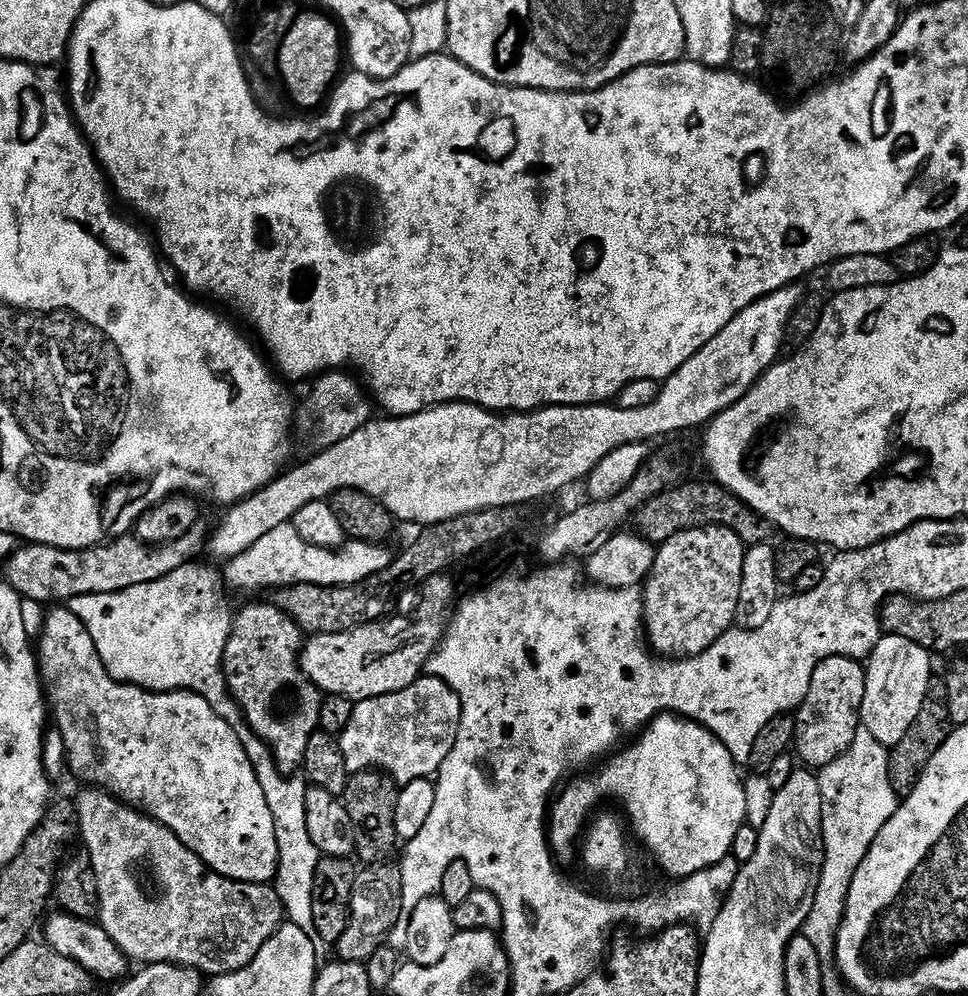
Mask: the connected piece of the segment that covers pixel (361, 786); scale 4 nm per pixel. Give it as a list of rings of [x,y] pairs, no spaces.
[[[369,770],[367,772],[357,772],[348,776],[348,785],[343,794],[343,802],[346,810],[350,810],[350,819],[354,821],[356,827],[356,856],[359,863],[364,866],[380,866],[384,860],[398,845],[398,837],[395,830],[395,808],[398,793],[398,785],[387,772],[379,770]]]

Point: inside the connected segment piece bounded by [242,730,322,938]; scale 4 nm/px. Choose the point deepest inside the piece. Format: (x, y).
(299, 858)

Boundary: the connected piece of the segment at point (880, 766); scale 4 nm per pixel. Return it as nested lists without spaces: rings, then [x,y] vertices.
[[[860,730],[852,737],[852,744],[848,749],[818,772],[822,794],[821,845],[824,866],[820,869],[816,897],[804,923],[802,934],[814,944],[824,958],[831,957],[836,947],[836,935],[840,929],[840,919],[844,917],[844,907],[848,901],[850,886],[854,882],[854,874],[858,866],[862,866],[862,858],[866,858],[874,838],[878,838],[882,826],[886,826],[886,822],[895,814],[898,807],[898,793],[893,790],[891,780],[884,777],[885,761],[889,755],[889,749],[883,748],[878,738],[874,738],[874,734]]]

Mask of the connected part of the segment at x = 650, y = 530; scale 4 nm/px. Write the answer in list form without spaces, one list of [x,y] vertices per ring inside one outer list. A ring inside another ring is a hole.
[[[715,482],[679,484],[669,487],[667,491],[660,492],[652,500],[646,501],[636,512],[634,523],[636,522],[638,526],[636,528],[643,539],[659,546],[676,532],[687,528],[704,528],[708,524],[735,528],[736,533],[745,542],[764,542],[769,539],[768,535],[773,535],[774,529],[764,517],[759,516],[753,508],[742,507],[738,497],[733,492],[727,492],[722,485]]]

